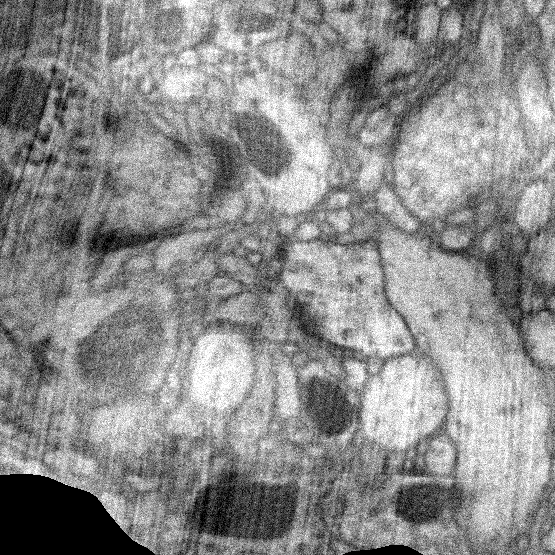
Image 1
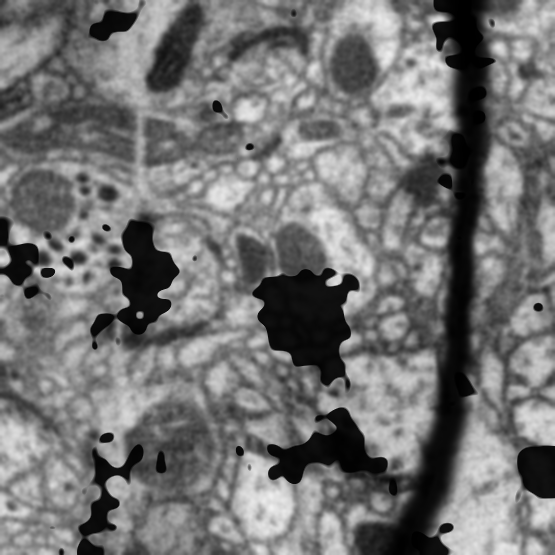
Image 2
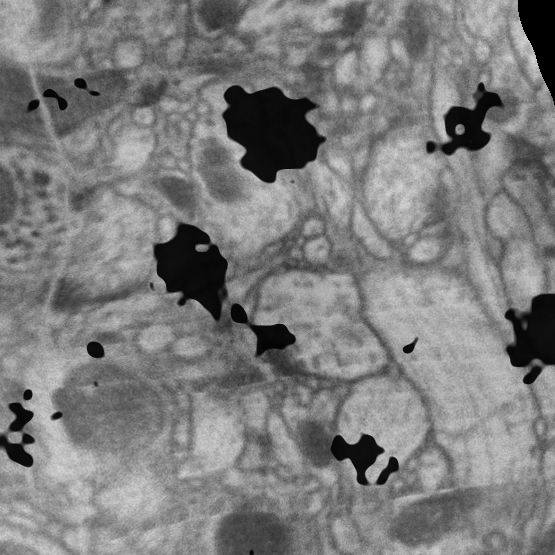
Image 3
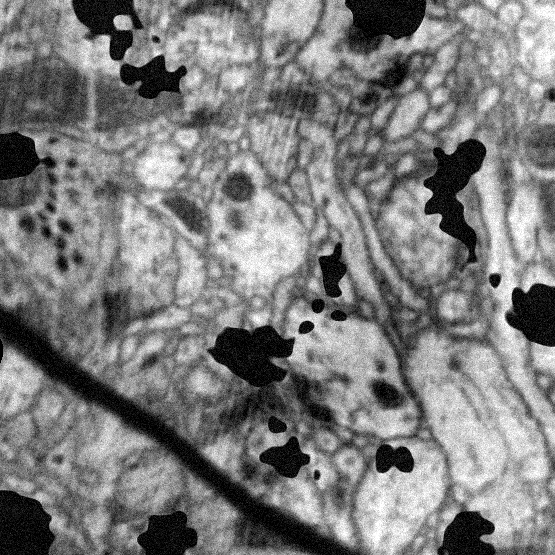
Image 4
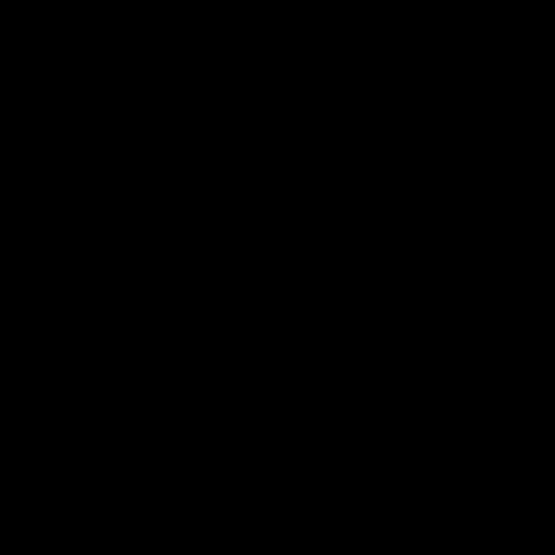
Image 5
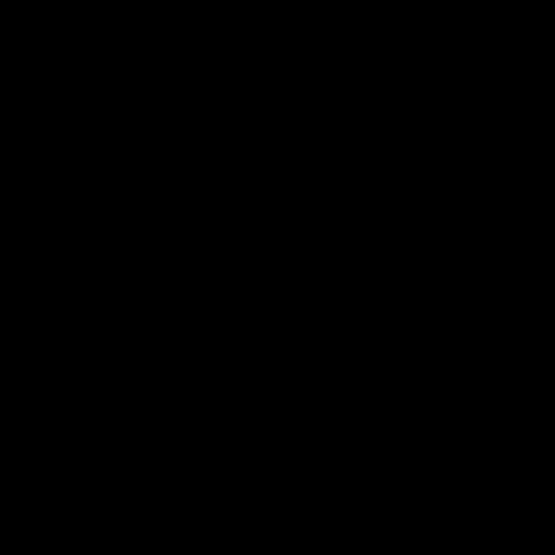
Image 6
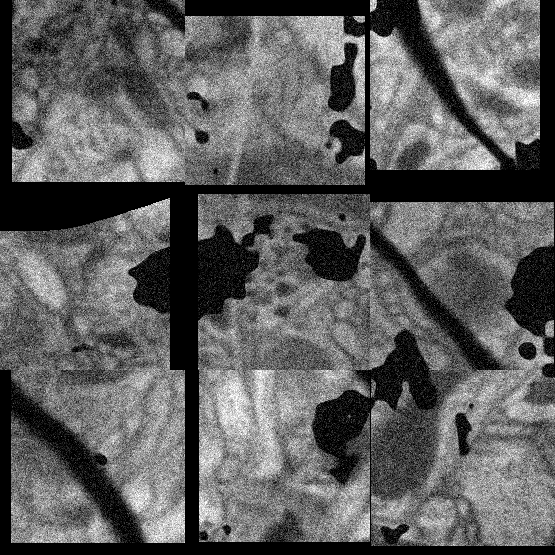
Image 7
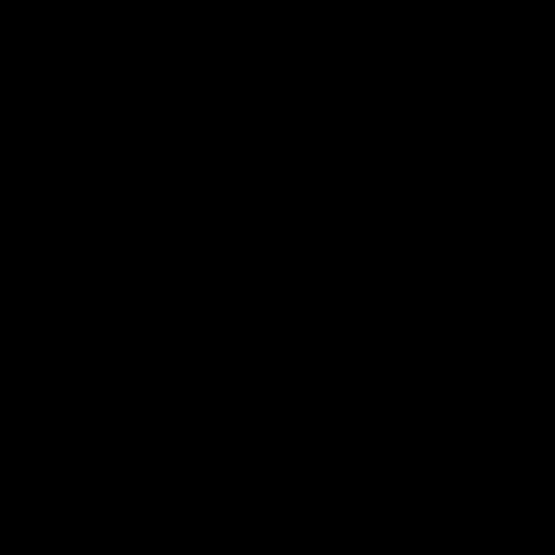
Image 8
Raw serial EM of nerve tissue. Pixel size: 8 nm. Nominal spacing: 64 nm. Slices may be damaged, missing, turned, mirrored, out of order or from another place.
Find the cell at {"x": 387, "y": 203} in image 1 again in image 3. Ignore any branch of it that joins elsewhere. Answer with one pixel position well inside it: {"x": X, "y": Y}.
{"x": 362, "y": 226}

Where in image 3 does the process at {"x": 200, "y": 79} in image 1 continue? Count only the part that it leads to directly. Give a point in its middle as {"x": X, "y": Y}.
{"x": 133, "y": 148}

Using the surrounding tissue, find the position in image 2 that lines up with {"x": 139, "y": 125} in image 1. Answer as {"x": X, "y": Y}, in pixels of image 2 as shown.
{"x": 177, "y": 226}

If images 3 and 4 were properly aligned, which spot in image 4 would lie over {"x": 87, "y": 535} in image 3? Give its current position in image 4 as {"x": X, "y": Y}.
{"x": 104, "y": 515}

